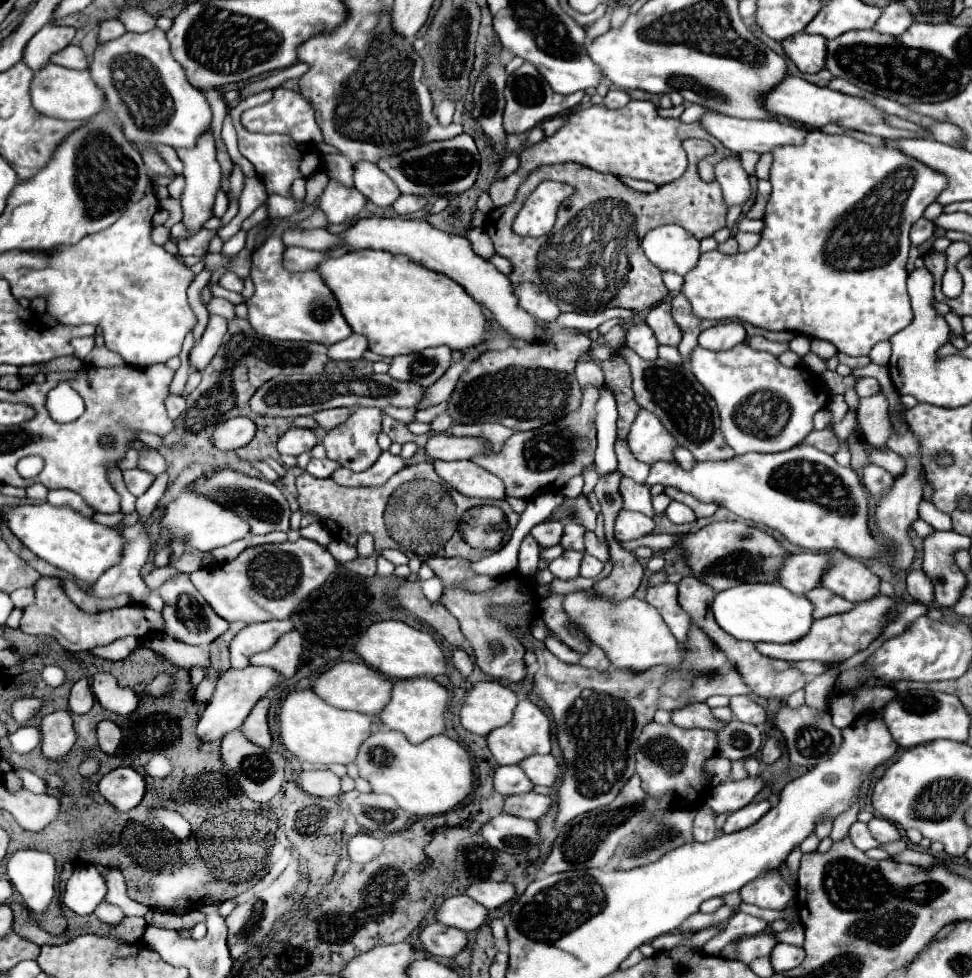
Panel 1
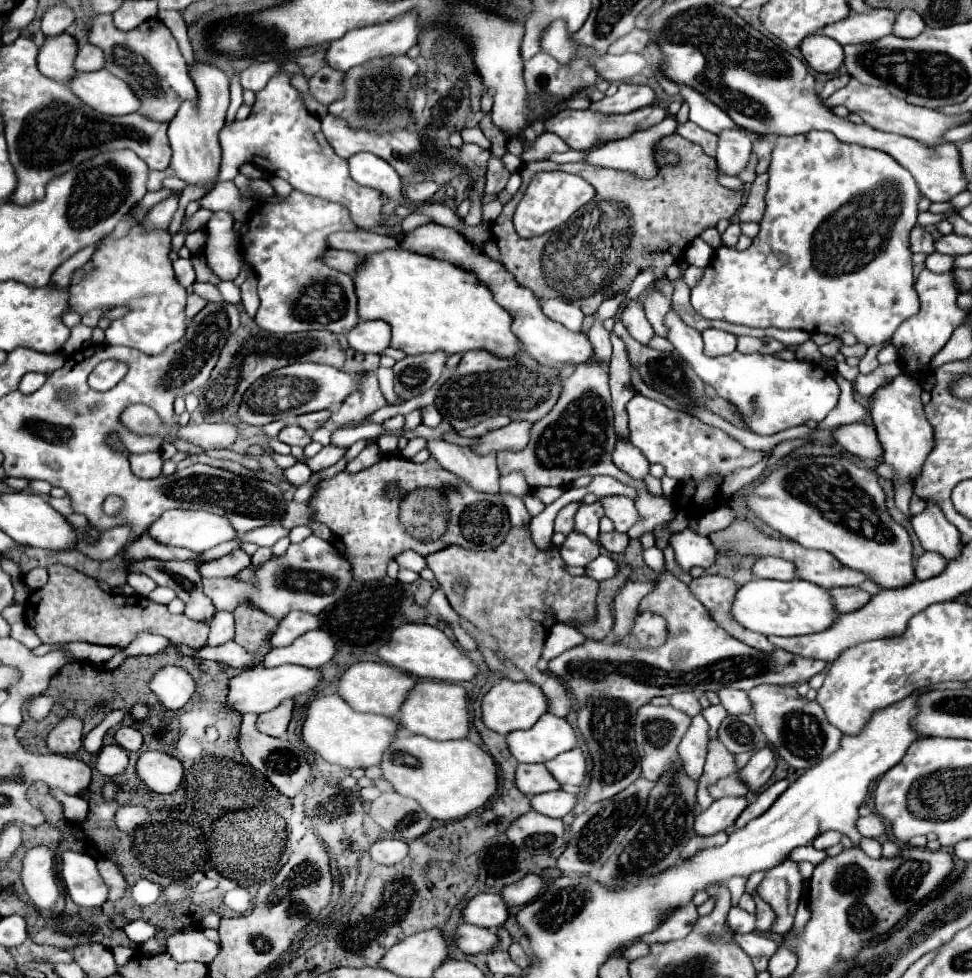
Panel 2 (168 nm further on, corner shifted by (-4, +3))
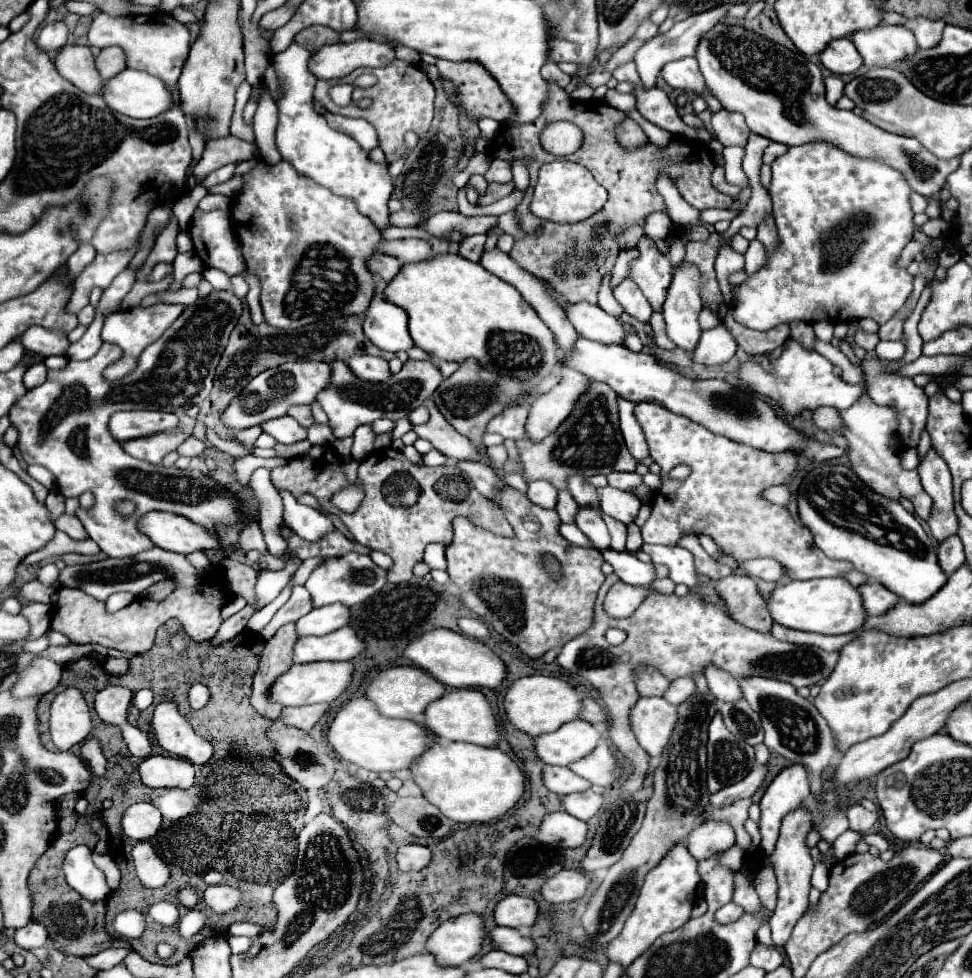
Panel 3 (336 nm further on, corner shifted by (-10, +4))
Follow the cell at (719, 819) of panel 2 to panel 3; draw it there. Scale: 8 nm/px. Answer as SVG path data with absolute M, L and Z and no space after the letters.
M708 819L700 827L696 827L688 837L688 849L696 861L710 859L732 845L734 845L734 831L724 821Z

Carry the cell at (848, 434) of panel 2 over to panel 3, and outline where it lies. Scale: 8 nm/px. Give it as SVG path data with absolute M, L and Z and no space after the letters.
M822 407L822 409L814 409L812 411L812 423L820 429L826 431L838 431L842 421L838 417L838 411L834 411L832 407Z

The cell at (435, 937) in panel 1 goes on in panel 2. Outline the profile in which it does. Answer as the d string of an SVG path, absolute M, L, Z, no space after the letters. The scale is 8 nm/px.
M460 924L454 934L452 942L464 952L464 954L478 954L482 950L490 950L496 944L496 934L492 930L472 926L472 924Z

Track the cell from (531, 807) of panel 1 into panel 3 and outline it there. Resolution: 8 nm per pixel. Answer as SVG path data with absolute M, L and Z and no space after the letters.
M584 791L584 793L572 793L572 795L566 795L562 797L562 805L564 805L564 811L568 811L570 815L582 819L582 821L588 821L592 819L600 807L604 803L604 797L594 793L594 791Z

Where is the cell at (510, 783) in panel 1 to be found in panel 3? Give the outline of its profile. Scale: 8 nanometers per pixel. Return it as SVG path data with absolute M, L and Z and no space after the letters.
M552 765L544 767L544 785L558 795L570 795L590 789L590 781L578 777L568 767L552 767Z

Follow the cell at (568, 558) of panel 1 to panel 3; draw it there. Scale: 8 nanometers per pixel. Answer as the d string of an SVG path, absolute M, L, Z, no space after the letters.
M580 507L576 517L574 517L574 523L578 525L578 529L582 533L586 533L586 537L594 543L596 549L604 551L610 547L610 533L606 529L606 523L602 519L602 511L600 509L594 509L594 507Z

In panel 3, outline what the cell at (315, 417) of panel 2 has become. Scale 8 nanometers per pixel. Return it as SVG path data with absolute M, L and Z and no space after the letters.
M294 405L294 407L288 409L288 415L294 417L302 427L310 427L310 425L314 425L314 417L312 417L308 405Z

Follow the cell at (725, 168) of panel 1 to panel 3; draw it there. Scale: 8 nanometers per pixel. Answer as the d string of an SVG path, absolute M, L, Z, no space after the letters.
M722 109L718 113L712 113L712 127L714 127L714 137L722 145L746 145L746 139L750 135L748 125L744 123L744 117L740 113Z

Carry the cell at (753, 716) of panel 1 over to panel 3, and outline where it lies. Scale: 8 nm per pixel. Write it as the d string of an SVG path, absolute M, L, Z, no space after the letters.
M708 665L704 671L704 677L708 679L708 687L716 699L722 701L738 701L742 699L740 685L730 673L722 673L722 669L714 669L714 665Z

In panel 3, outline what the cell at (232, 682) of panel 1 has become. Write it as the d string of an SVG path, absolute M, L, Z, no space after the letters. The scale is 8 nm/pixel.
M320 661L320 663L304 663L292 665L270 689L270 699L282 705L312 705L312 703L332 703L350 687L354 675L352 661Z

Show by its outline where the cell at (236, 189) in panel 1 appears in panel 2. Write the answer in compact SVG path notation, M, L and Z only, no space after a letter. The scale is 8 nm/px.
M220 210L214 212L210 222L206 224L208 242L204 248L208 266L222 280L234 280L242 266L242 256L238 250L238 240L232 230L234 218L230 212Z

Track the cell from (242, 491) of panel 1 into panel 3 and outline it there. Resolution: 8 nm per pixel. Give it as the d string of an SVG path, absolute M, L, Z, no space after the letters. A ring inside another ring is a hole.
M212 291L210 297L196 299L194 305L188 305L182 311L182 315L174 321L174 325L170 325L170 329L166 329L166 333L158 341L150 343L142 351L142 355L138 357L136 369L130 375L126 375L124 379L106 381L102 377L102 371L122 357L122 349L118 349L118 345L102 343L100 351L92 359L88 359L88 361L68 359L64 369L50 369L46 383L30 389L10 409L10 421L20 431L18 449L22 453L22 459L28 465L36 463L36 465L42 465L48 471L52 471L52 475L58 481L58 491L64 497L80 497L86 491L94 493L96 505L90 509L90 513L80 509L78 519L84 523L84 529L88 531L88 535L100 545L100 549L108 557L132 557L136 553L152 547L148 537L136 529L136 519L148 511L168 511L174 515L182 515L182 517L194 521L196 525L204 527L206 531L214 533L214 537L220 545L224 545L224 541L222 541L222 533L218 533L218 531L228 529L228 527L236 525L238 521L242 521L240 503L232 497L232 493L222 489L210 475L204 475L204 473L192 471L192 469L188 469L188 471L180 471L176 467L166 469L162 465L150 465L146 461L134 459L108 433L108 419L116 411L160 409L160 411L168 411L168 413L184 413L192 405L200 405L212 389L216 365L222 357L222 351L228 343L228 337L230 337L234 325L238 323L240 313L242 313L242 301L236 299L236 295L232 291ZM120 501L132 501L136 505L134 513L128 517L122 517L116 511L116 505Z

